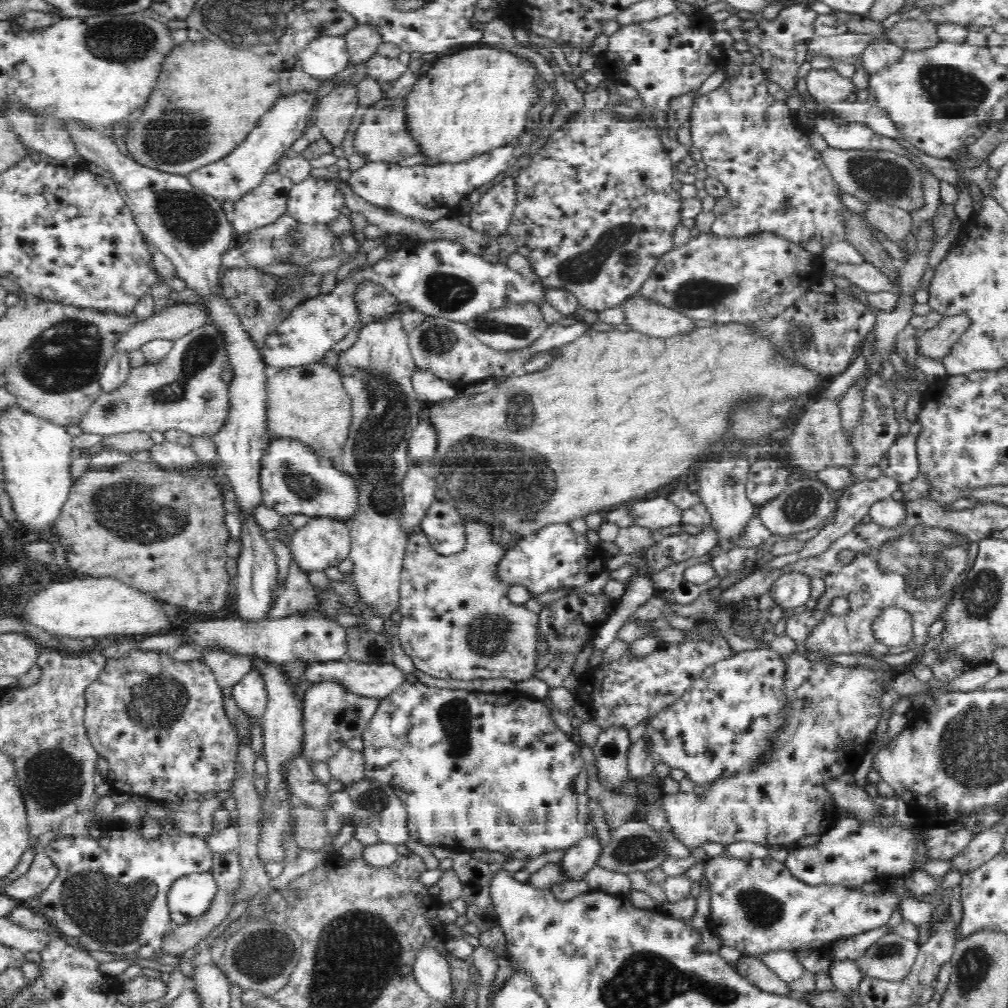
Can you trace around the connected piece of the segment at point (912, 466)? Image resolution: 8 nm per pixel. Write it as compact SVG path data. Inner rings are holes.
M912 434L899 437L889 448L886 456L890 463L884 476L898 484L898 489L920 475L916 441Z

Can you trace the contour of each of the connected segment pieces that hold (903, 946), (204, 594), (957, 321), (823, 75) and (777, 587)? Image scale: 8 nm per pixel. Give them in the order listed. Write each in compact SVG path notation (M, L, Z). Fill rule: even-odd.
M894 933L874 942L853 962L858 965L864 978L894 984L908 977L919 948L918 943Z
M218 455L214 460L208 460L208 462L196 457L195 462L186 470L168 470L153 462L138 463L136 461L118 464L114 467L91 467L84 474L75 478L68 501L60 518L56 521L54 528L56 528L57 540L59 541L57 548L60 554L67 558L71 570L75 570L79 574L88 574L92 578L109 578L124 586L134 588L142 594L147 594L158 602L176 605L180 609L187 609L195 614L206 613L210 615L211 613L218 613L223 610L229 591L226 572L226 564L229 558L226 553L226 546L235 541L232 534L230 534L230 530L228 530L228 526L226 526L228 510L224 508L224 504L230 502L228 494L232 494L232 491L232 483L222 474L221 458Z
M944 316L936 328L923 331L918 335L917 354L921 356L921 358L932 358L934 360L944 358L944 356L952 350L954 345L961 343L960 336L966 332L970 324L971 322L963 316Z
M811 69L805 76L809 96L820 101L842 101L854 90L850 78L838 75L834 69Z
M790 571L779 576L770 588L770 595L784 610L808 604L812 598L812 577L800 571Z

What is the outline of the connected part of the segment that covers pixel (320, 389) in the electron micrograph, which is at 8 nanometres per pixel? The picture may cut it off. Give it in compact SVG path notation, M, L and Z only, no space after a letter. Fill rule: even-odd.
M314 363L280 370L269 378L266 388L268 432L273 440L298 442L319 458L332 462L344 457L354 413L351 398L334 368Z

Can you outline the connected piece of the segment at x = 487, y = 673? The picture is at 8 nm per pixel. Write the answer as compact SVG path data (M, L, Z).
M468 525L465 548L453 555L436 553L422 532L408 538L401 570L402 621L399 642L417 670L436 678L532 680L540 672L538 641L541 616L508 598L512 583L501 577L506 551L492 542L490 528Z

